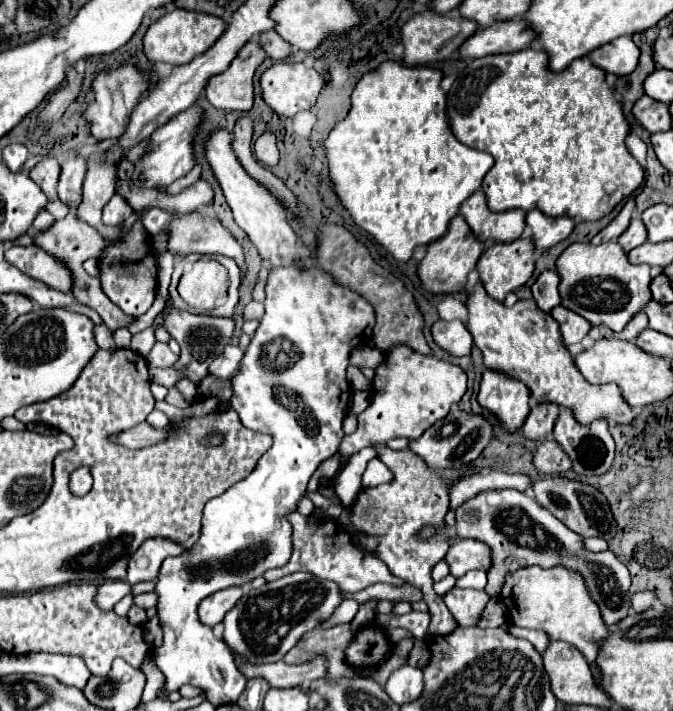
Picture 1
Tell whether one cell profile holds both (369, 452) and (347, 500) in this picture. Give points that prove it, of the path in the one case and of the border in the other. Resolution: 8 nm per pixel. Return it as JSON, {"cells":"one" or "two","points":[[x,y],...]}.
{"cells":"one","points":[[350,475]]}

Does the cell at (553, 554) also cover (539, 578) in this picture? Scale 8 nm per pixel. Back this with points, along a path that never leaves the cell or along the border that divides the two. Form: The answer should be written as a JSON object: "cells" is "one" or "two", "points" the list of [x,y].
{"cells":"two","points":[[499,598],[505,576],[516,569],[532,565],[539,565],[543,568],[563,565],[577,570],[578,573],[585,577],[586,585],[592,597]]}

